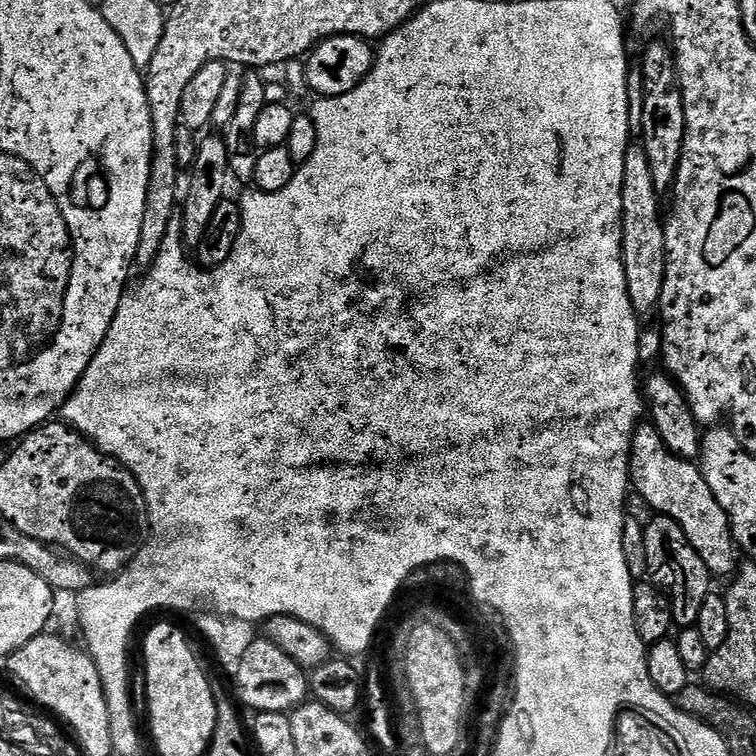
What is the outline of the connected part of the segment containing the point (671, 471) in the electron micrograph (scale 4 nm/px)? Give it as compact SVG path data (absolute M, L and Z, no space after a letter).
M651 422L636 425L628 474L635 495L637 492L653 508L653 513L668 516L678 522L678 526L682 526L682 534L690 538L690 546L698 550L698 558L706 562L706 570L713 577L728 578L735 573L738 567L738 549L726 510L718 506L718 498L714 498L703 471L693 461L675 456L666 442L662 442L656 425Z

